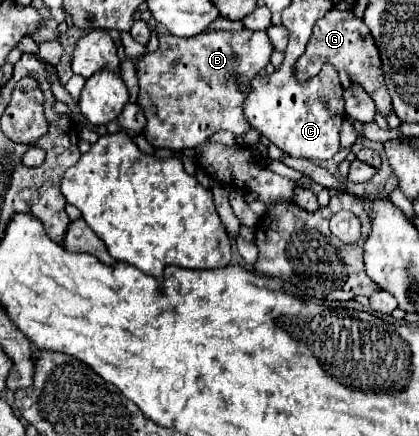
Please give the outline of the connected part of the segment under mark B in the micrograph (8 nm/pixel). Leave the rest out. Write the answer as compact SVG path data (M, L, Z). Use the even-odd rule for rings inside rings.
M157 24L159 48L153 54L139 56L135 72L139 78L137 104L145 110L147 126L143 130L153 148L179 152L203 144L211 134L229 130L243 136L251 126L243 114L243 102L249 96L251 80L269 64L273 44L265 32L201 32L193 38L177 38Z

